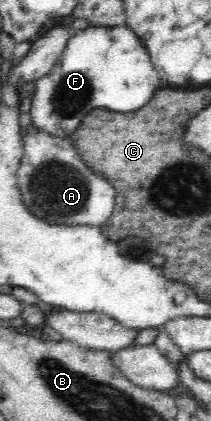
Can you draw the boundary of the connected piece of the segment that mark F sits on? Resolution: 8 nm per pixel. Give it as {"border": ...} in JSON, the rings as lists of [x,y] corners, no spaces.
{"border":[[[126,24],[114,27],[88,26],[77,30],[68,40],[68,45],[58,58],[56,65],[46,75],[35,81],[35,90],[30,102],[31,124],[62,139],[69,139],[81,121],[96,107],[128,113],[144,107],[154,93],[160,89],[160,77],[152,66],[150,55],[140,39]]]}

